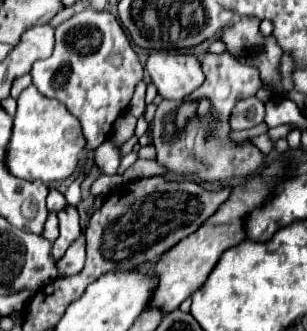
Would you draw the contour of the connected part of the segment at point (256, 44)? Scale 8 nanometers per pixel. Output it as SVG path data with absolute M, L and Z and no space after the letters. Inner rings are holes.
M240 17L232 29L226 29L222 41L228 47L228 53L234 53L238 61L252 63L260 71L260 79L266 85L280 83L280 59L282 49L276 45L276 39L262 37L258 31L260 21L254 17Z

